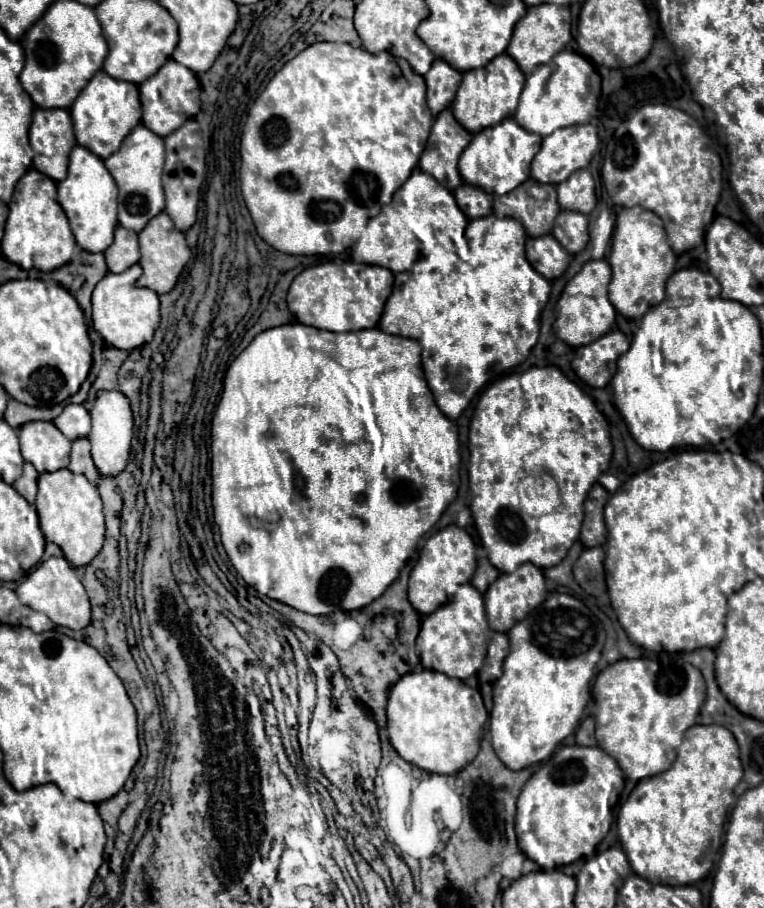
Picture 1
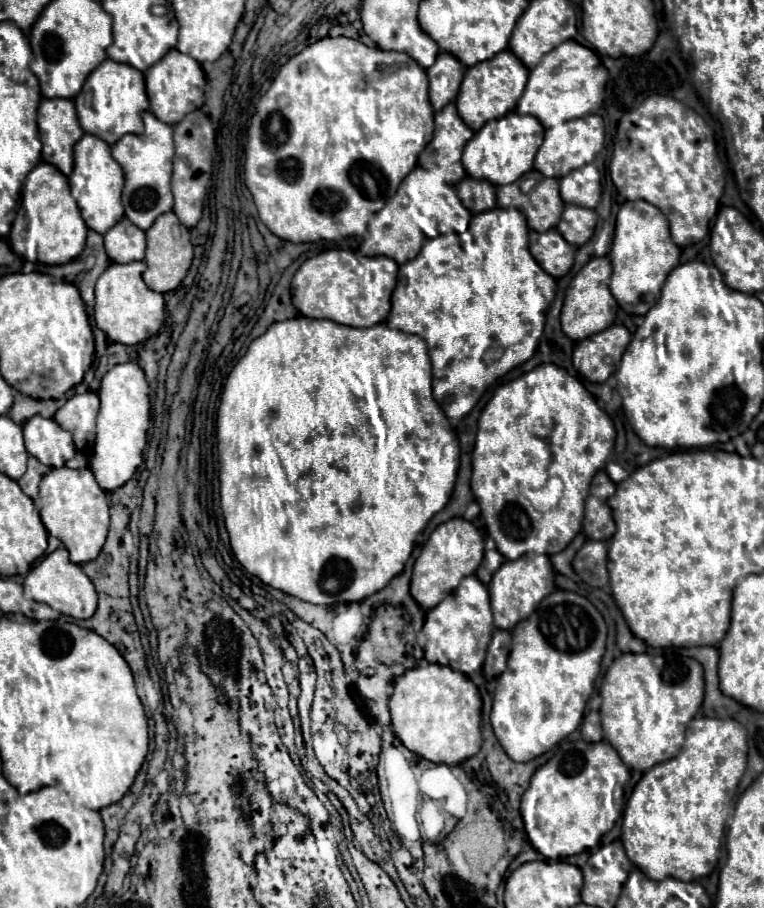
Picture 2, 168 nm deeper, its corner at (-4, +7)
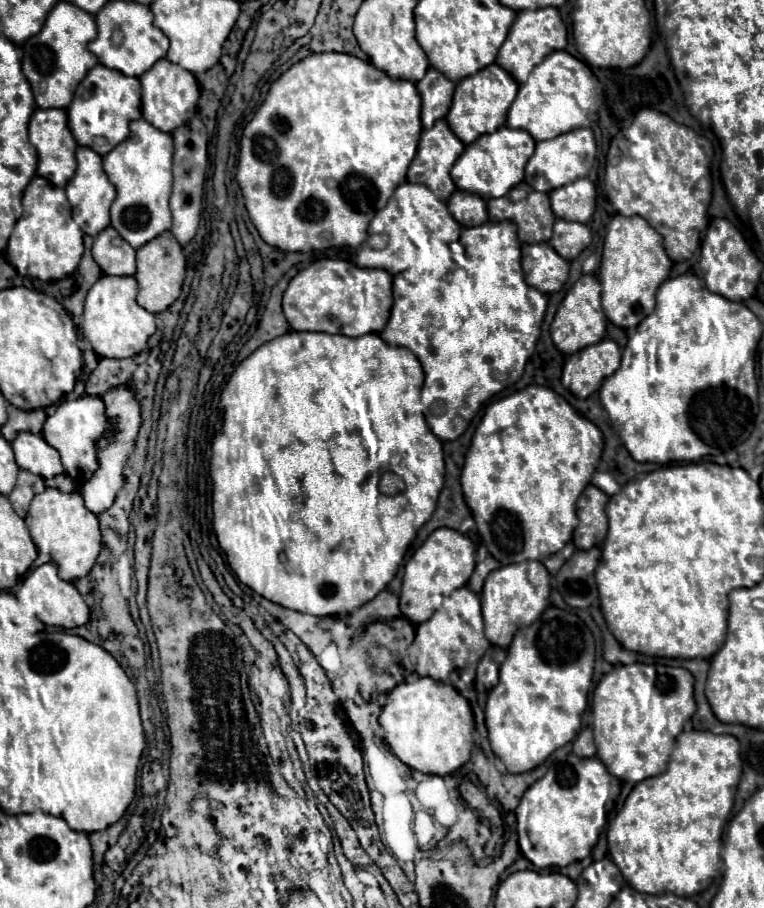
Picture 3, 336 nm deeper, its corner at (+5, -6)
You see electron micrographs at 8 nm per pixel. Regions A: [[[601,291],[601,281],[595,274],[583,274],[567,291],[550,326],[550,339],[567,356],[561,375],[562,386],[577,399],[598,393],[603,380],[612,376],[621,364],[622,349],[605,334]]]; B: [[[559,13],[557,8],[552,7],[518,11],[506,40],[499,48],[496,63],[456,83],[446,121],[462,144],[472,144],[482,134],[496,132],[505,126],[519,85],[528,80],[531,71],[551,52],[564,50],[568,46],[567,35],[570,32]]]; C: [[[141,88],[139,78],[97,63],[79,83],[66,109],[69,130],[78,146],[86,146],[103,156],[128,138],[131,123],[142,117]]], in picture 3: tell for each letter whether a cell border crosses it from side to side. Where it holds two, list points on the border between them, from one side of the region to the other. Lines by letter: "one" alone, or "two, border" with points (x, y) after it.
A: two, border (605, 337), (586, 346), (567, 356)
B: two, border (495, 63), (499, 64), (520, 83)
C: one

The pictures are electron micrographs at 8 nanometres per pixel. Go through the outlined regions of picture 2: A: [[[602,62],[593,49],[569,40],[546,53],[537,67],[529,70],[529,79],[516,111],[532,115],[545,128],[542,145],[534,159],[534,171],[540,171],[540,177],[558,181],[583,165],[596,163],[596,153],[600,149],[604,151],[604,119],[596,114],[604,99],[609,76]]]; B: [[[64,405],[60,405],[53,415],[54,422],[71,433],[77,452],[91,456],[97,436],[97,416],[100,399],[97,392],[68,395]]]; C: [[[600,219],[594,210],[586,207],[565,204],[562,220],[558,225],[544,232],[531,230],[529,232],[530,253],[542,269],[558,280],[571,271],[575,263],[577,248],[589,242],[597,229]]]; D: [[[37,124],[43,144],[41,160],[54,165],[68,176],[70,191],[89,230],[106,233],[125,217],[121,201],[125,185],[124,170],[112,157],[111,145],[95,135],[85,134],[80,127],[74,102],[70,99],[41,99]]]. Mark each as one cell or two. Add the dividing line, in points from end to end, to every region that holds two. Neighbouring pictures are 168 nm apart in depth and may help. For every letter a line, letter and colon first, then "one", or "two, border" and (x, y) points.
A: two, border (595, 113), (585, 114), (579, 118), (571, 118), (545, 129)
B: one
C: two, border (555, 227), (565, 239), (576, 248)
D: two, border (85, 134), (73, 147), (73, 167), (68, 176)

